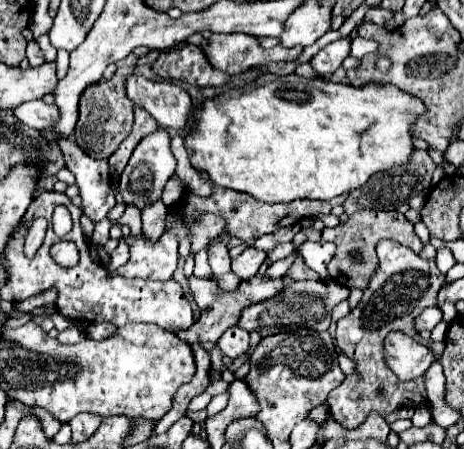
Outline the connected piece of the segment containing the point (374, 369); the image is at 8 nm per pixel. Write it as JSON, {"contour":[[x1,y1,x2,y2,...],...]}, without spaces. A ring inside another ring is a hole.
{"contour":[[379,241,377,245,379,269,373,275,369,289,363,293,359,305,337,323,337,347,357,363,357,371,331,391,327,403,337,423,345,429,359,427,371,411,383,417,397,407,419,407,427,401,425,389,413,389,413,383,399,381,385,363,383,339,391,331,401,331,417,342,431,348,431,341,421,338,415,331,414,320,423,309,437,305,437,293,443,286,445,275,437,269,435,259,423,259,409,247,395,241]]}

